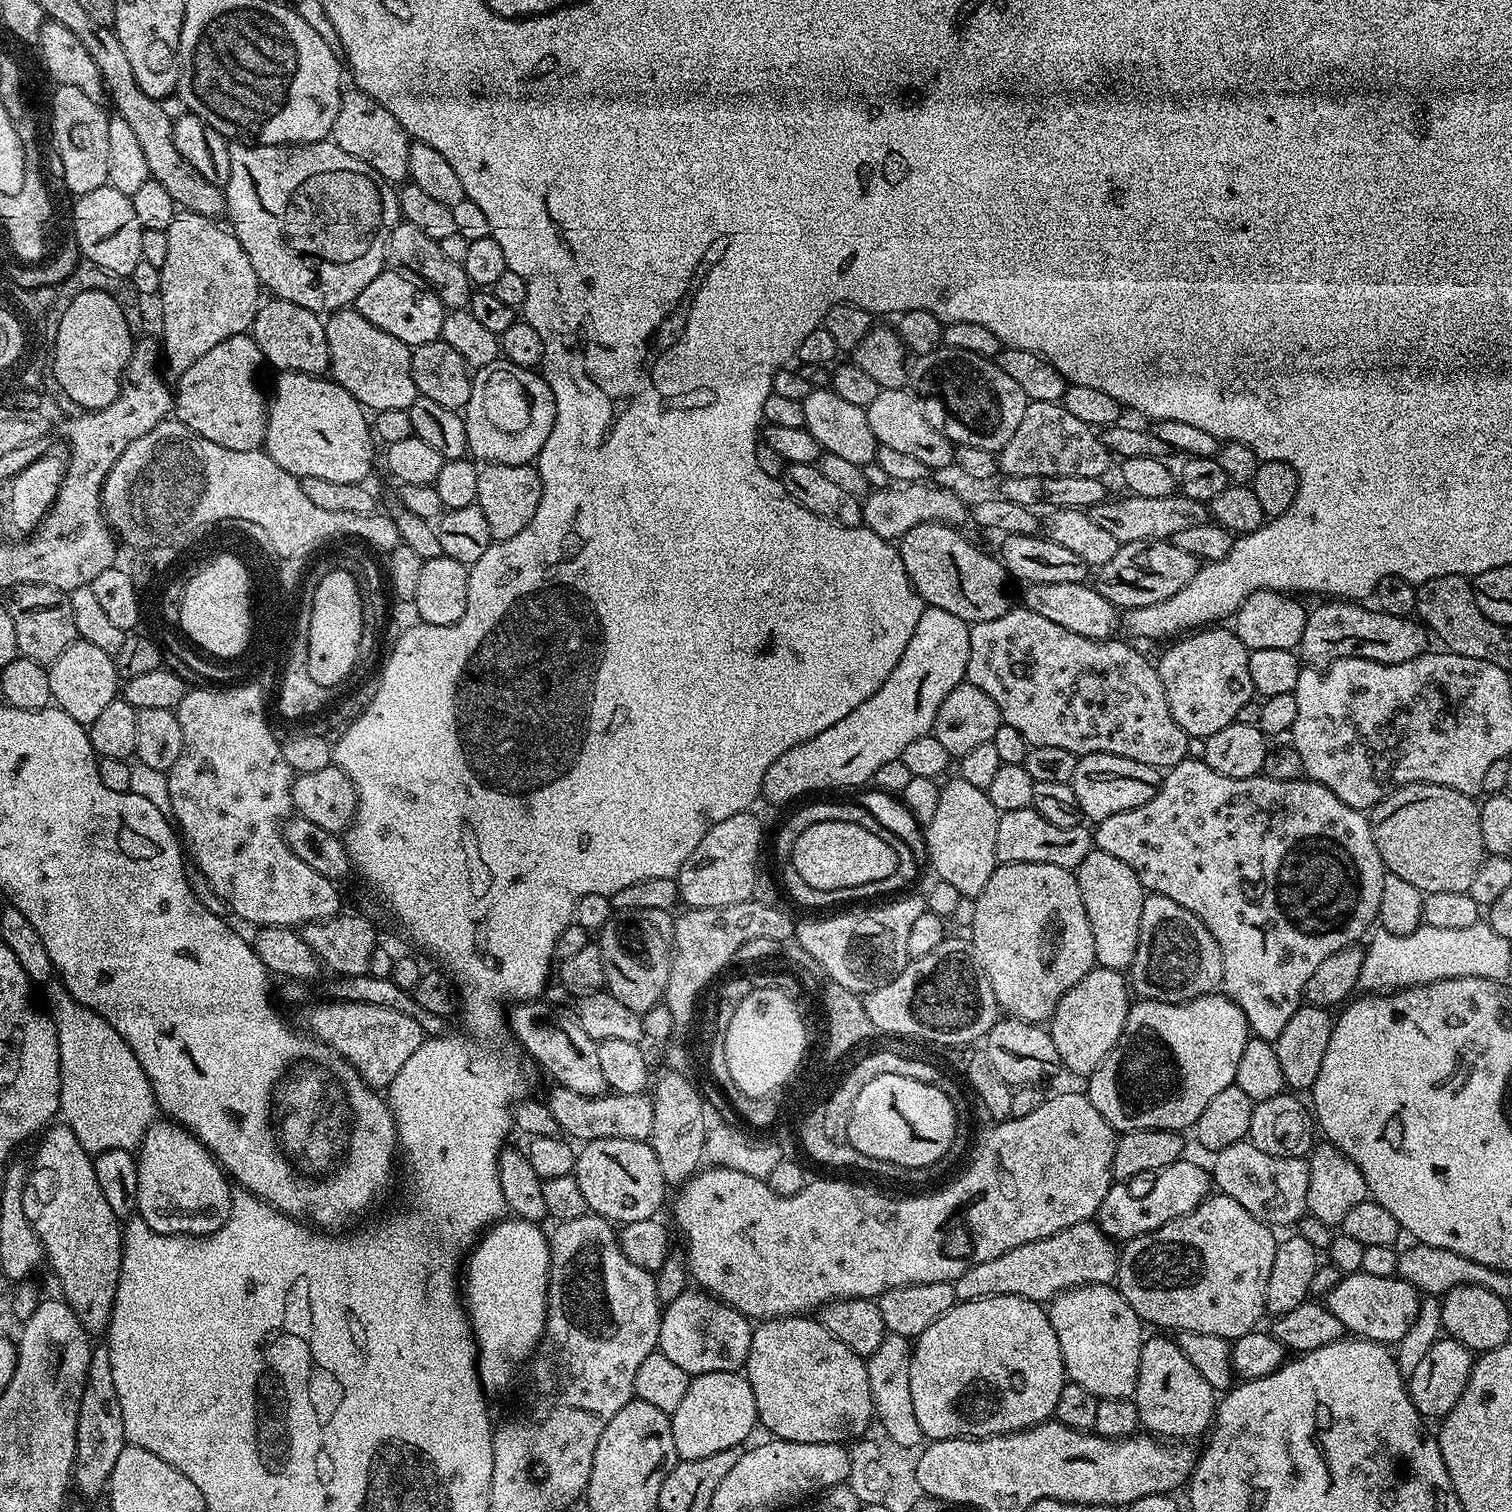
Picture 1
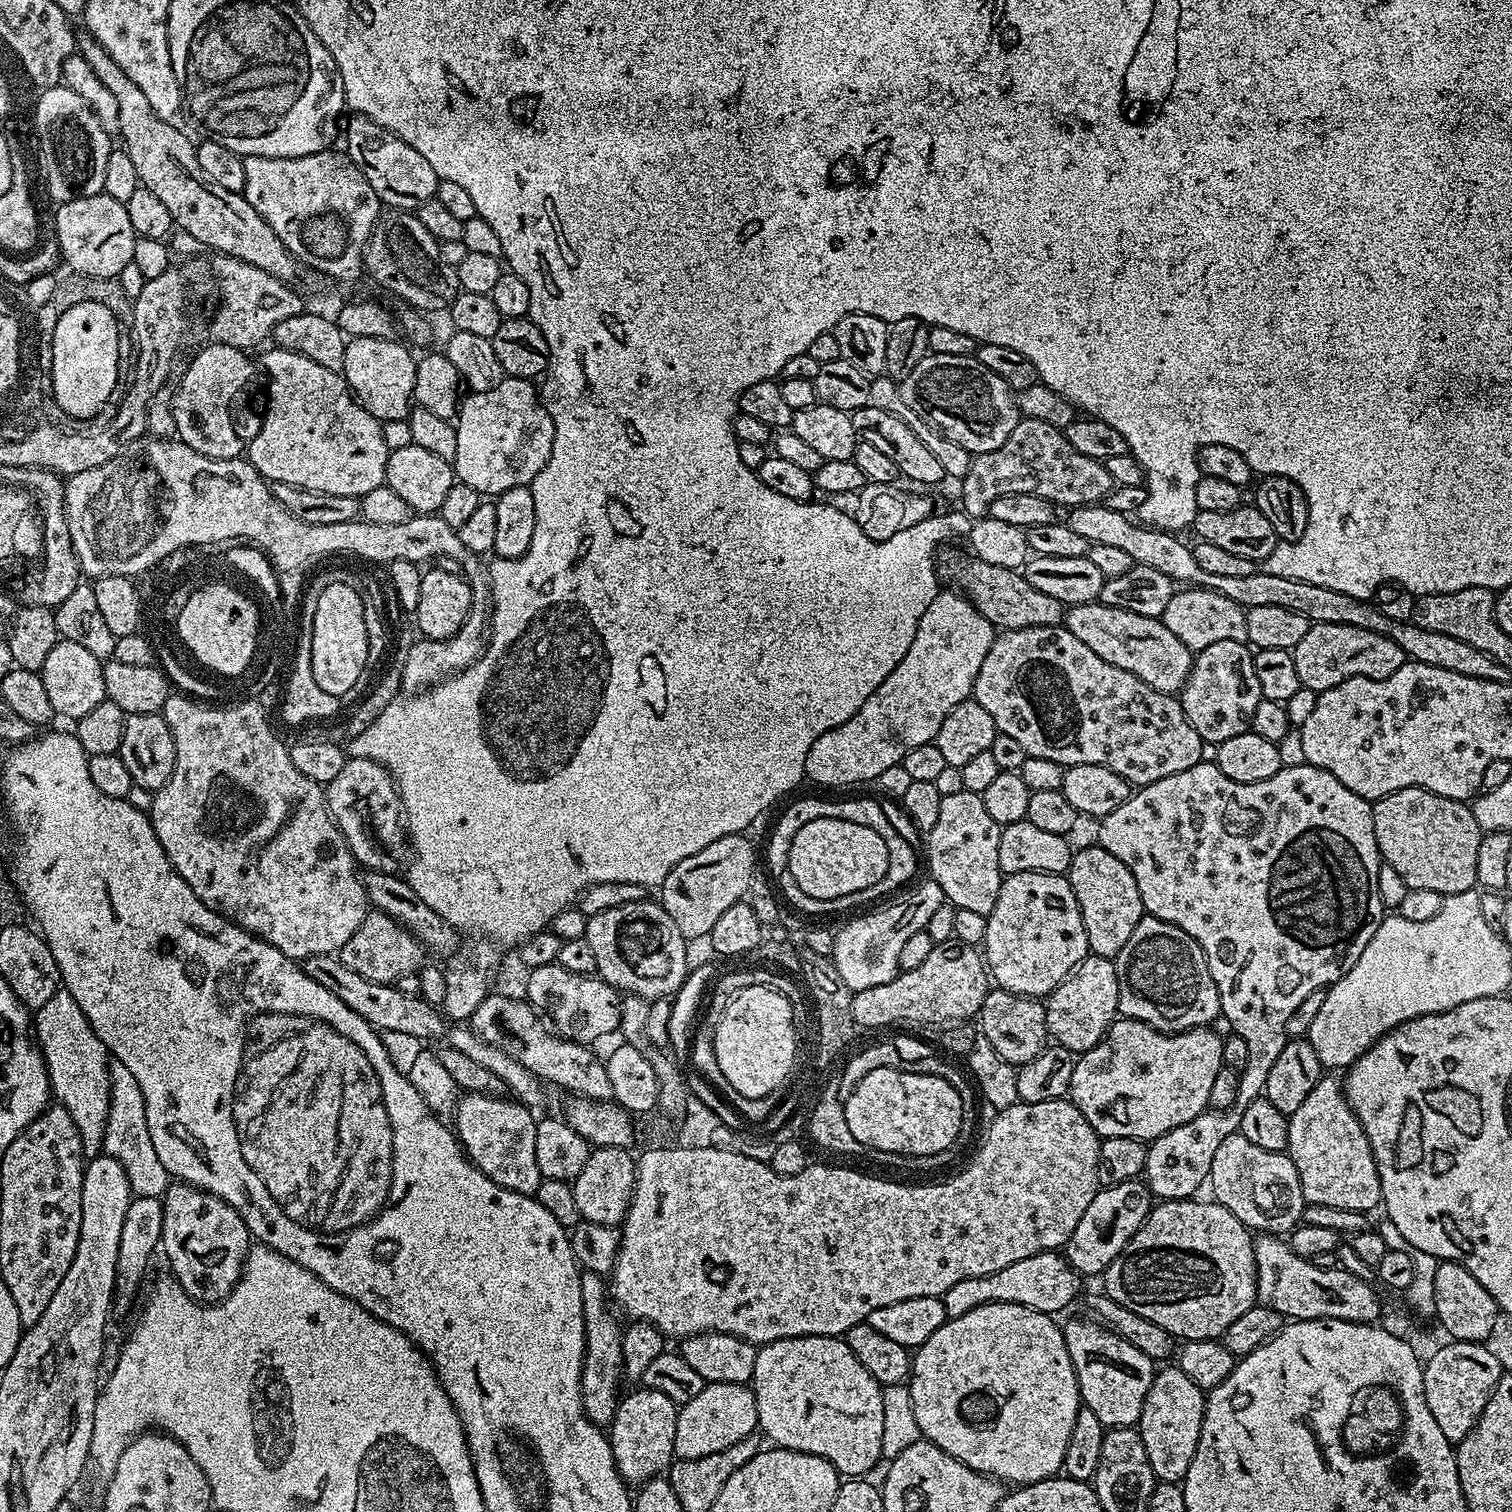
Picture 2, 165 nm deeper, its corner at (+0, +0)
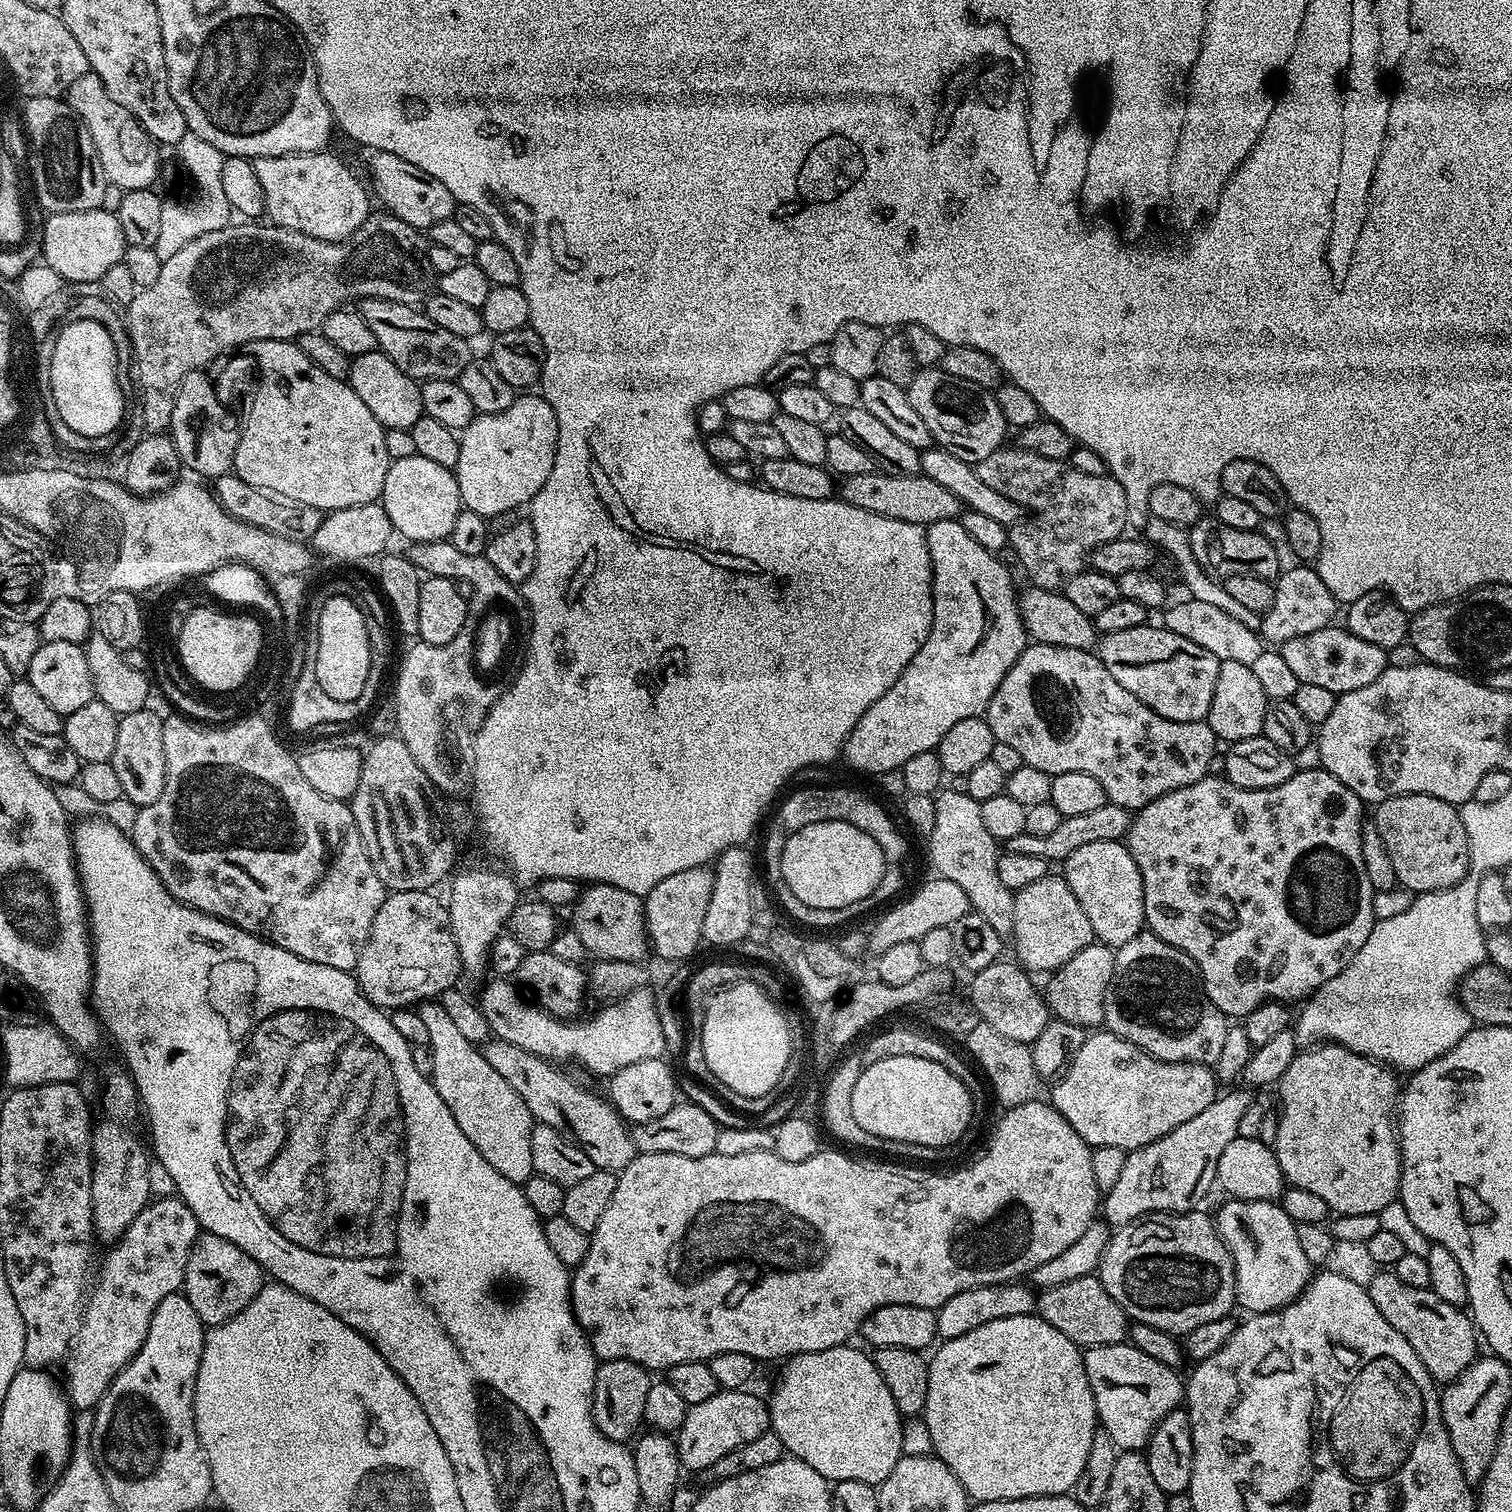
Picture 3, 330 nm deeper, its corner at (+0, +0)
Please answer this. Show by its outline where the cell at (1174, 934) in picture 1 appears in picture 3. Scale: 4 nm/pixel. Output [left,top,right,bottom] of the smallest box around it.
[1106,930,1230,1065]

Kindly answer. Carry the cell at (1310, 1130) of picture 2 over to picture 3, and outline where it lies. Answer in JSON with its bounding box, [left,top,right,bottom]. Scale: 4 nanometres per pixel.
[1274,1042,1402,1216]

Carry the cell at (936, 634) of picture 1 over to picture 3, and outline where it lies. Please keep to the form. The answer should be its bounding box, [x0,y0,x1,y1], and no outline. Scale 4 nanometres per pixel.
[842,519,1030,778]

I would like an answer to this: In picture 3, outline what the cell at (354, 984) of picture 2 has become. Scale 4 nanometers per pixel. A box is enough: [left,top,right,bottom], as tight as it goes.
[482,1038,638,1174]

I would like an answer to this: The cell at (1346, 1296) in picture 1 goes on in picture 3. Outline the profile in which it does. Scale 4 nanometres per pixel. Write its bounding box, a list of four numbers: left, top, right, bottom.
[1214,1199,1314,1314]

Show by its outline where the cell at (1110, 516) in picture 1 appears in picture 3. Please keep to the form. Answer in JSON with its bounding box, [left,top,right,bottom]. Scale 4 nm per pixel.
[838,470,964,528]

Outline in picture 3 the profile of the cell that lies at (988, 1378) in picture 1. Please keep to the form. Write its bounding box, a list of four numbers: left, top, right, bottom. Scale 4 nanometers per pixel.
[922,1314,1098,1501]

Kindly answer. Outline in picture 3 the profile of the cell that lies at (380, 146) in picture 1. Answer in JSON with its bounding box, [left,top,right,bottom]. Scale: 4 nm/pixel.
[370,152,456,230]

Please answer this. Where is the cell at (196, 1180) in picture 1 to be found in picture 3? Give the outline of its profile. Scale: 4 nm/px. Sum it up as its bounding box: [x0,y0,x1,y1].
[182,1234,265,1326]

